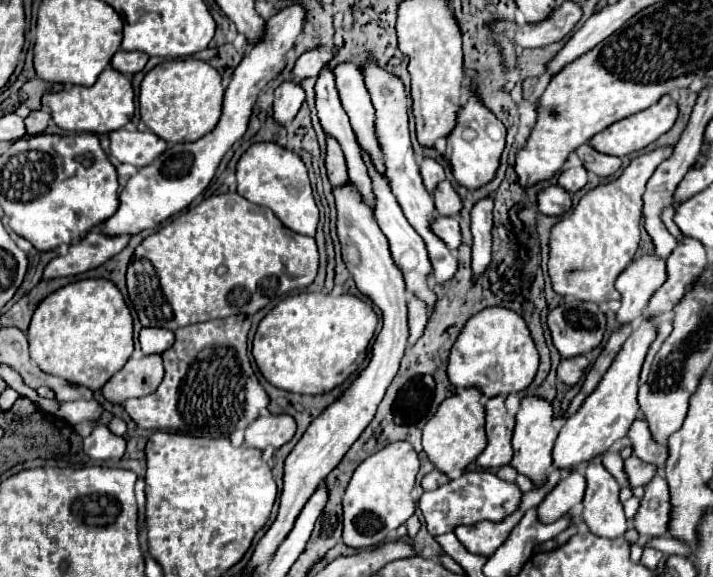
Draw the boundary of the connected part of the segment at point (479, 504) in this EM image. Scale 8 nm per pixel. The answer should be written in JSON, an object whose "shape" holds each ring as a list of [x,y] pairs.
{"shape":[[[479,470],[479,472],[463,472],[463,476],[451,480],[437,490],[425,492],[419,500],[419,508],[425,516],[425,524],[431,536],[439,536],[445,532],[453,532],[461,524],[477,524],[481,520],[501,522],[519,510],[521,504],[521,488],[515,482],[505,482],[497,478],[497,474]]]}

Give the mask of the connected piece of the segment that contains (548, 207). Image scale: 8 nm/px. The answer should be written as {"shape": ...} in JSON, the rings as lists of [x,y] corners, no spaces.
{"shape":[[[551,186],[539,192],[537,196],[539,212],[545,216],[563,216],[571,210],[571,196],[561,186]]]}

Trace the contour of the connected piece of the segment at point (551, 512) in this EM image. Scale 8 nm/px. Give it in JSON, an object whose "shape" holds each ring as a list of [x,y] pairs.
{"shape":[[[581,472],[565,474],[559,484],[545,496],[545,500],[535,508],[539,522],[555,522],[557,518],[565,516],[573,506],[583,500],[585,492],[585,478]]]}

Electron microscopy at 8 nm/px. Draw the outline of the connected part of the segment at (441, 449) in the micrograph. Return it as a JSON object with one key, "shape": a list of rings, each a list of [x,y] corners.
{"shape":[[[457,388],[451,398],[445,398],[439,404],[437,412],[423,428],[423,450],[429,460],[451,478],[461,474],[485,448],[485,408],[481,404],[481,396],[483,394],[477,388]]]}

